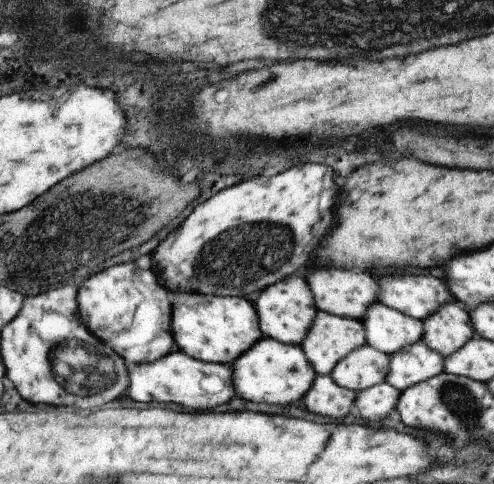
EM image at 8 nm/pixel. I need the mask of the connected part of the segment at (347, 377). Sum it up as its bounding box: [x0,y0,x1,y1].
[330,345,390,392]

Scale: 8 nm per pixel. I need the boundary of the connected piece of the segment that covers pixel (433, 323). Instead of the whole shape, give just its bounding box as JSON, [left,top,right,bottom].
[421,302,476,357]

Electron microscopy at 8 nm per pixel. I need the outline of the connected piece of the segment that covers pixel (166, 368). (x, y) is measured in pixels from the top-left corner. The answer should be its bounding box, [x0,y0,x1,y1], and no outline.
[128,348,236,410]

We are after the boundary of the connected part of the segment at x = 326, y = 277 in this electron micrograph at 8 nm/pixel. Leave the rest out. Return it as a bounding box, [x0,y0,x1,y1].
[307,268,380,320]

